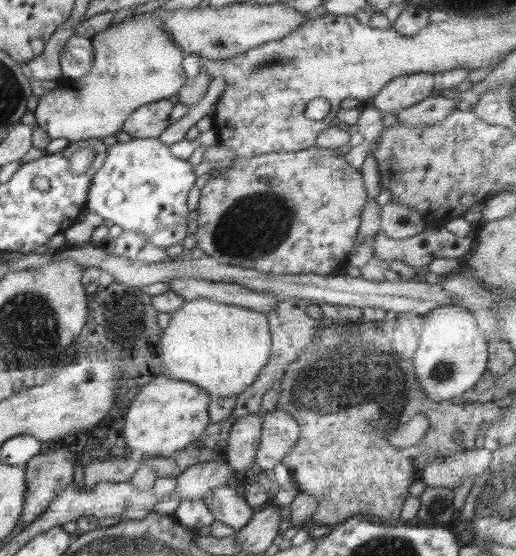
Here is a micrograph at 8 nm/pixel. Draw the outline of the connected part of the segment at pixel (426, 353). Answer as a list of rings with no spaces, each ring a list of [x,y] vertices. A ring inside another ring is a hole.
[[[444,305],[422,316],[423,329],[413,354],[414,372],[425,395],[438,404],[470,390],[487,371],[489,352],[483,331],[464,307]]]

